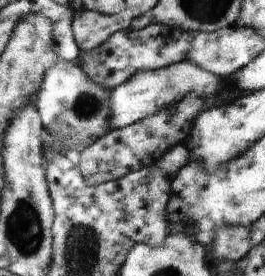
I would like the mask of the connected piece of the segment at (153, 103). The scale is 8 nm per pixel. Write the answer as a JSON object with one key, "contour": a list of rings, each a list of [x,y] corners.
{"contour":[[[187,60],[156,70],[139,72],[129,81],[118,85],[109,91],[109,109],[112,115],[114,128],[130,126],[147,116],[157,115],[165,108],[178,104],[186,95],[195,92],[198,96],[208,93],[218,93],[222,89],[222,83],[228,85],[230,80],[221,79],[218,75],[209,73],[208,70],[199,69]]]}

